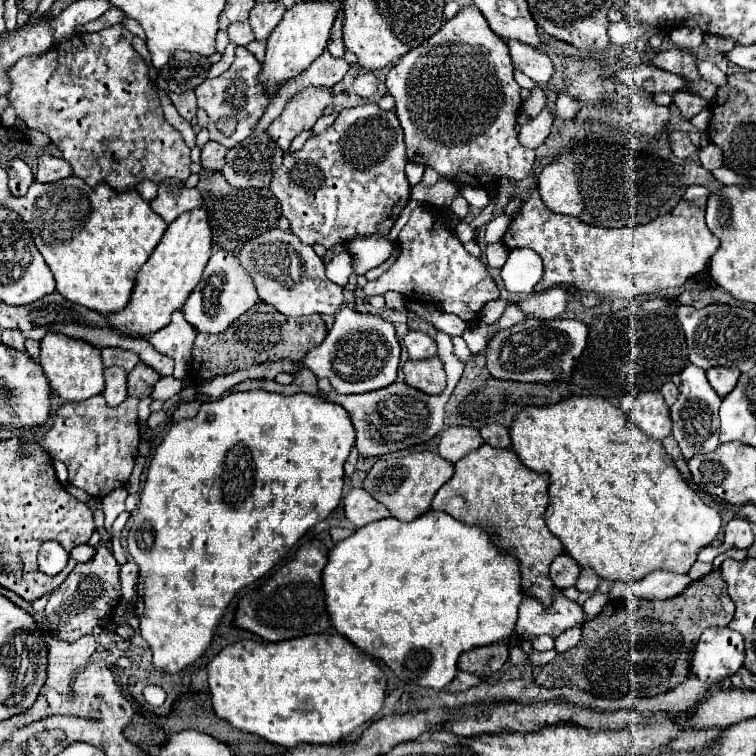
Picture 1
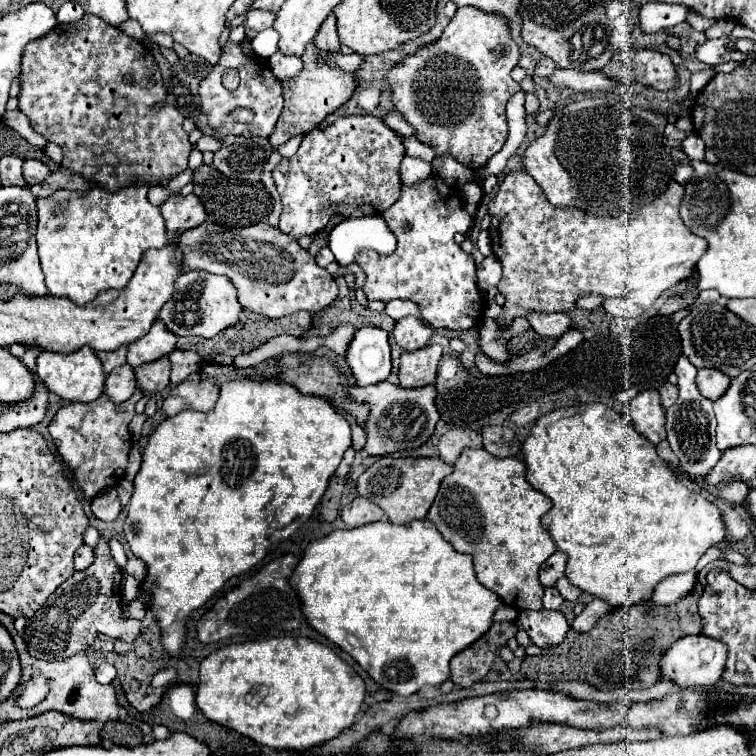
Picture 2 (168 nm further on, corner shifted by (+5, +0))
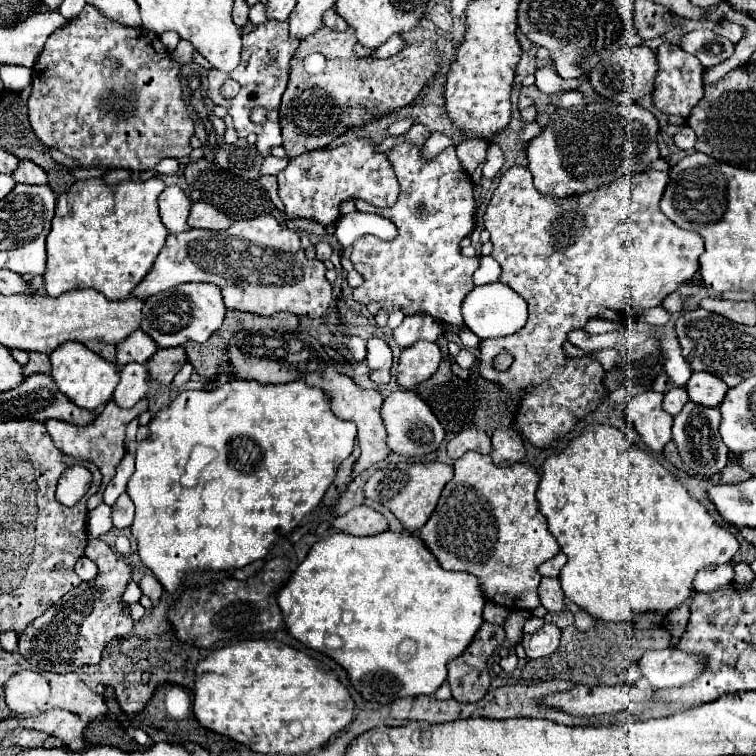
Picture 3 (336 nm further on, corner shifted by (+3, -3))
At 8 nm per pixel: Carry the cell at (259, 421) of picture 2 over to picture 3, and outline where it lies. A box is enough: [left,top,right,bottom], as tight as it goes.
[126,378,356,594]

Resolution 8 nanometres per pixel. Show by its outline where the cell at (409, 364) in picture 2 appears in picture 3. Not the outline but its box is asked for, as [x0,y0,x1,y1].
[398,342,442,390]

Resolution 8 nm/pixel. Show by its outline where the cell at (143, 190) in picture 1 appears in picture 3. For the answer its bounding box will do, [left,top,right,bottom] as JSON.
[158,186,190,232]

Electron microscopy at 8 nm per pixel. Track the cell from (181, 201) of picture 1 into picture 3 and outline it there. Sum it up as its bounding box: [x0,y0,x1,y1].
[188,202,234,230]

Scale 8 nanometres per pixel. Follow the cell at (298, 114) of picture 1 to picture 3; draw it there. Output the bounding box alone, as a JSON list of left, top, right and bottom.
[280,26,440,158]

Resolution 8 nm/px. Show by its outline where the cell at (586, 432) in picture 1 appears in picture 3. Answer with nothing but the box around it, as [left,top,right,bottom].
[536,424,738,624]

